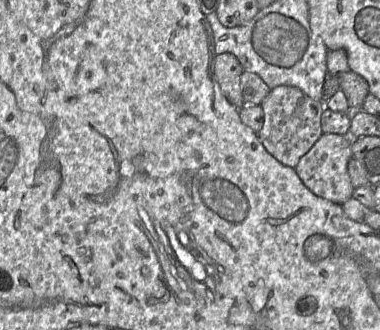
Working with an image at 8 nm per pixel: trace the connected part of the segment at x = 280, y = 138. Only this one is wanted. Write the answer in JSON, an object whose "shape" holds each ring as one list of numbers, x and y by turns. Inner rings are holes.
{"shape":[[280,85,271,89,270,93,260,104,264,112,264,124,258,132,258,138,265,149,283,165,295,168,300,158,305,155,317,140,323,135,321,116,325,103,316,101,296,87]]}

